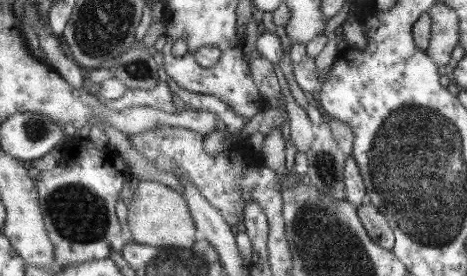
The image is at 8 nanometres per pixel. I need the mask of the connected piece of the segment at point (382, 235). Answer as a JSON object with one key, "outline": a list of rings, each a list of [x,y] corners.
{"outline":[[[369,201],[361,204],[358,215],[361,217],[363,227],[371,235],[375,244],[392,251],[394,247],[394,233],[388,224],[387,218],[377,211],[377,207]]]}

